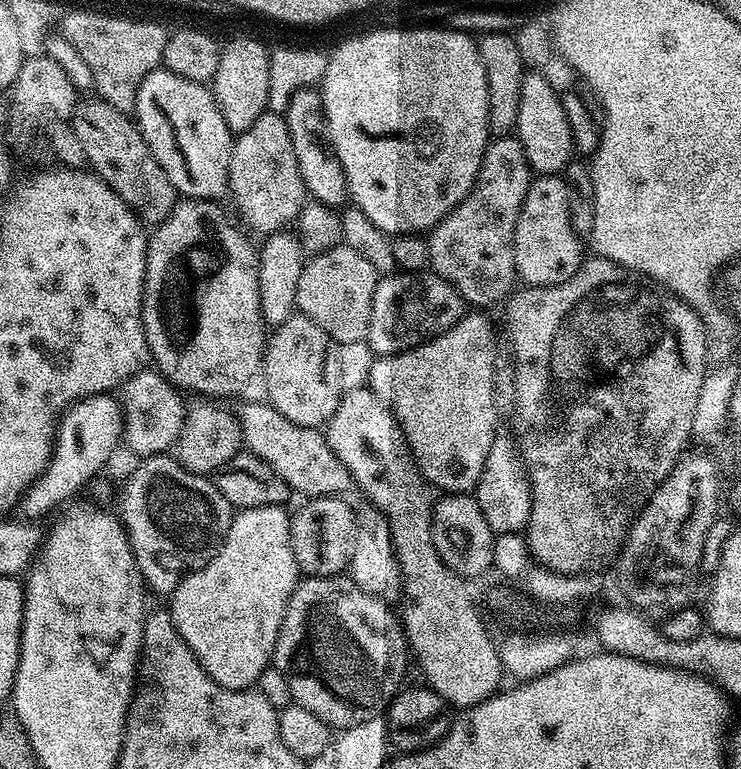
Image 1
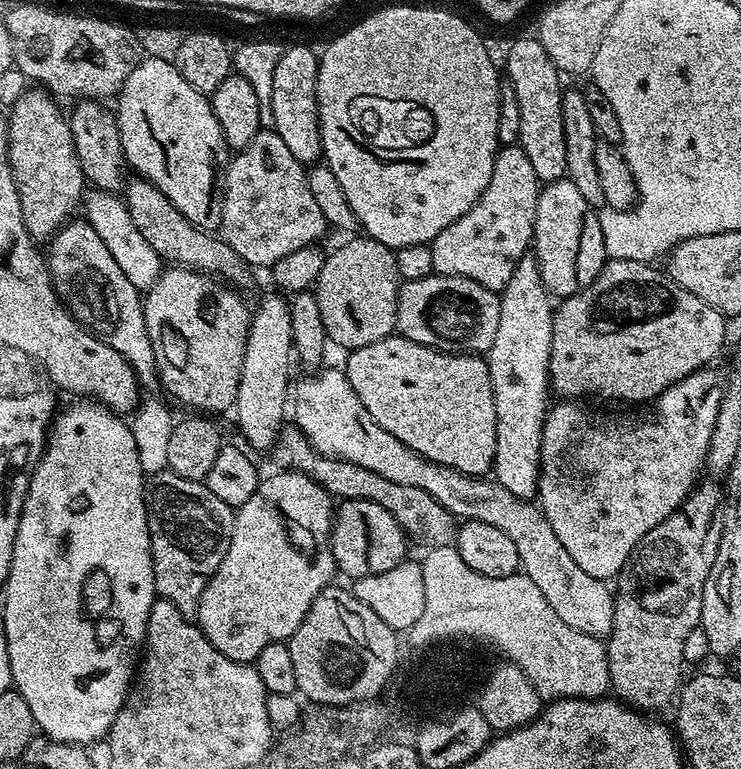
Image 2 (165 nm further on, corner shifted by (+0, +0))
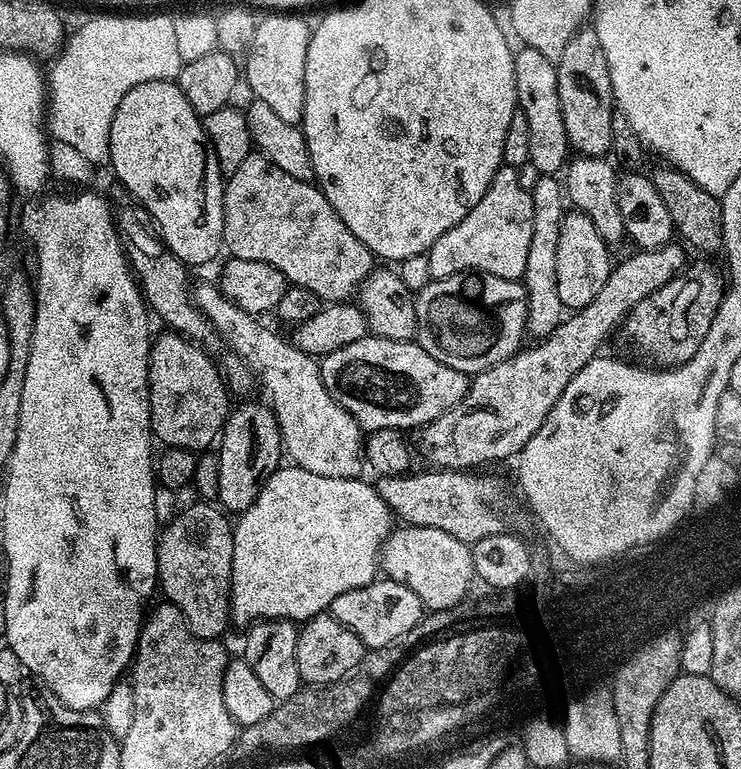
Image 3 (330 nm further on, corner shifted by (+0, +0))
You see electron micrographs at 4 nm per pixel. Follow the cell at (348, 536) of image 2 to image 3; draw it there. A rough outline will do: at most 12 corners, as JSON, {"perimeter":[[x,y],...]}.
{"perimeter":[[393,527],[387,579],[429,611],[461,602],[471,547],[433,527]]}

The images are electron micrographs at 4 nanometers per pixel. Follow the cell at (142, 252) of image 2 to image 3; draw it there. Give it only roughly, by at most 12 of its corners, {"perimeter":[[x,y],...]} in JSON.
{"perimeter":[[227,299],[196,308],[270,394],[297,467],[357,479],[364,432],[319,363]]}

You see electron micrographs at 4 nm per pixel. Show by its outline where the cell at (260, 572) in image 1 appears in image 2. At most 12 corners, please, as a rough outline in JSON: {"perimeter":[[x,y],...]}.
{"perimeter":[[265,475],[194,613],[226,658],[291,638],[338,572],[333,497]]}

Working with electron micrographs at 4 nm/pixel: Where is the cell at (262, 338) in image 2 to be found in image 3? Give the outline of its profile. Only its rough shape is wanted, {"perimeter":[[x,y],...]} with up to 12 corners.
{"perimeter":[[267,403],[231,409],[218,437],[218,504],[249,508],[281,467]]}

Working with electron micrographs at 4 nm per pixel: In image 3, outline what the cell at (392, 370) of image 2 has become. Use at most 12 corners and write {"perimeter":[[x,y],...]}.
{"perimeter":[[371,334],[319,361],[368,434],[419,430],[468,392],[415,342]]}

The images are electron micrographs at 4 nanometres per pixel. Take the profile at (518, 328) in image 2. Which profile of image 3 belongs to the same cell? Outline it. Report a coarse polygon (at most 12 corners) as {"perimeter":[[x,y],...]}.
{"perimeter":[[540,174],[522,283],[527,335],[543,338],[566,312],[558,298],[558,234],[566,189]]}

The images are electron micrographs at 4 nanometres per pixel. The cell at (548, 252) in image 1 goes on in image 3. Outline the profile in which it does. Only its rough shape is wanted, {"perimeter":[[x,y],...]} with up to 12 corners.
{"perimeter":[[565,211],[558,298],[584,308],[614,267],[585,212]]}

